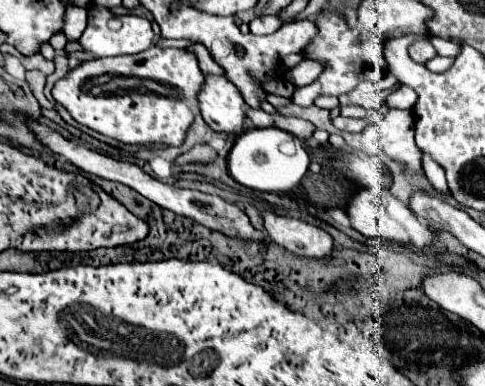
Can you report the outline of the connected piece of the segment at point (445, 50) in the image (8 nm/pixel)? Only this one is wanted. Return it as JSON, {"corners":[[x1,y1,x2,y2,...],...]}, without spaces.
{"corners":[[431,38,431,44,435,46,439,56,453,56,455,58,459,54,459,44,455,44,455,42,447,42,447,40,441,40,441,38]]}

